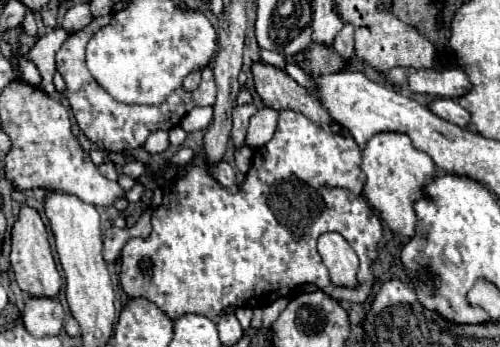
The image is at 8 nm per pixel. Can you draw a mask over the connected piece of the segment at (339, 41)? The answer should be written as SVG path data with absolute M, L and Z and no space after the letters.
M347 22L347 24L339 30L339 34L335 36L333 46L335 46L335 50L337 50L341 56L345 56L345 58L351 58L351 56L353 56L353 24L351 24L351 22Z

